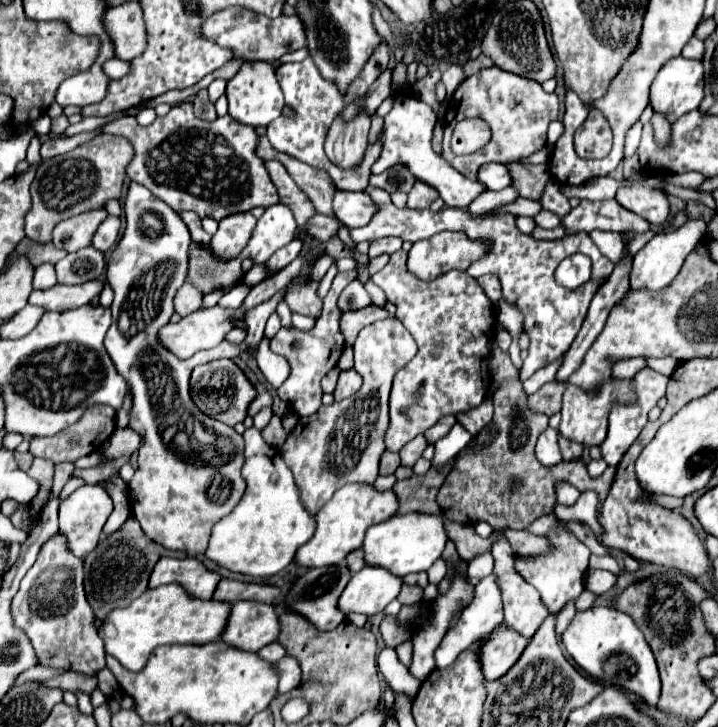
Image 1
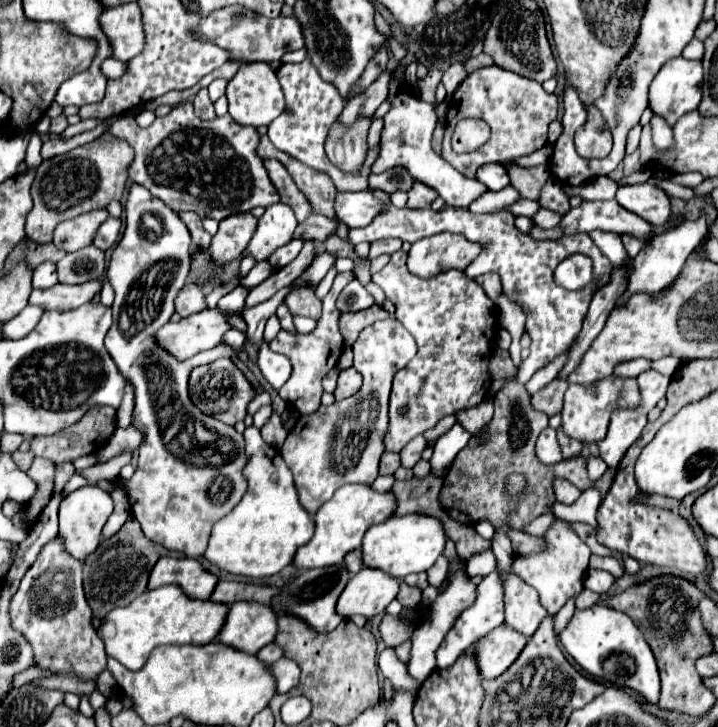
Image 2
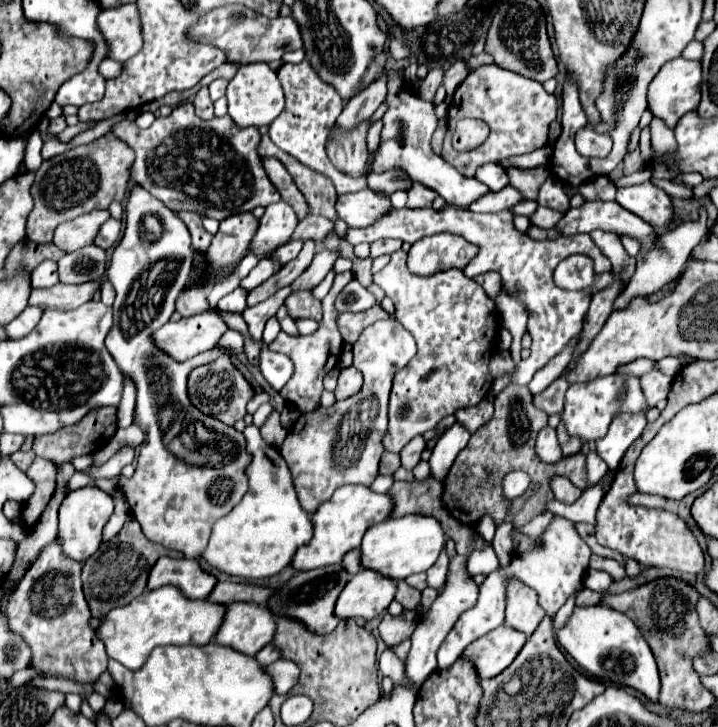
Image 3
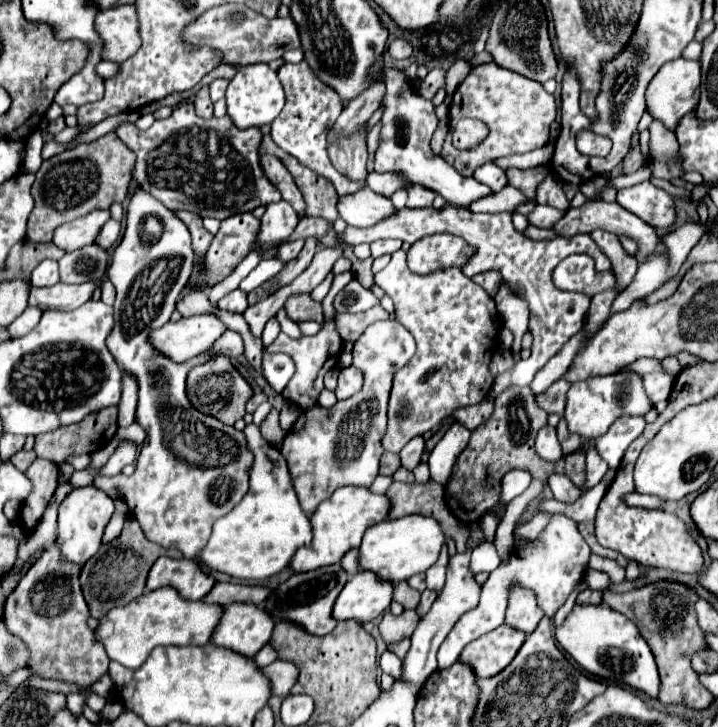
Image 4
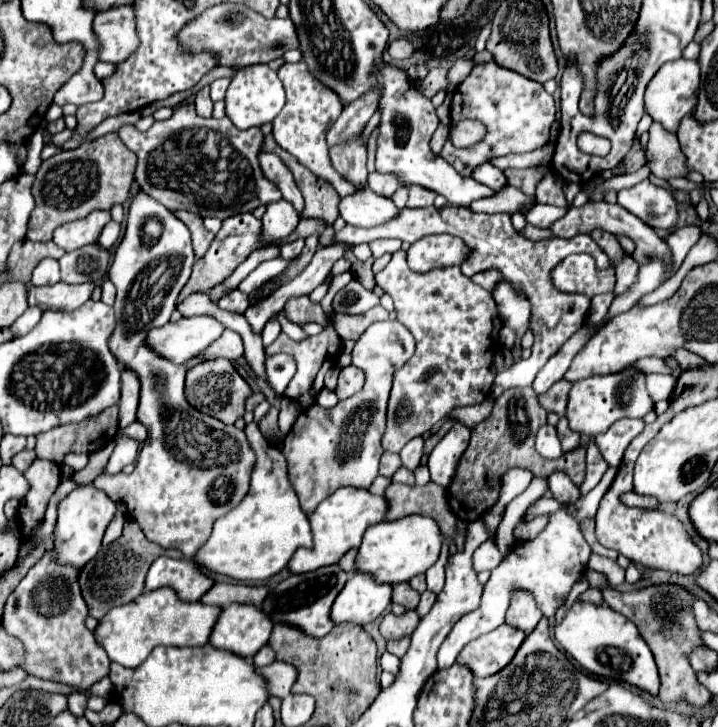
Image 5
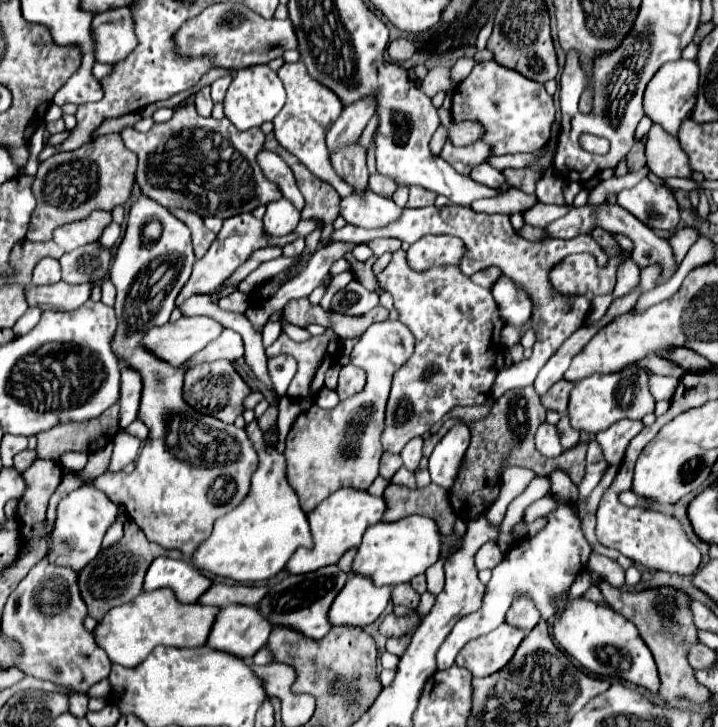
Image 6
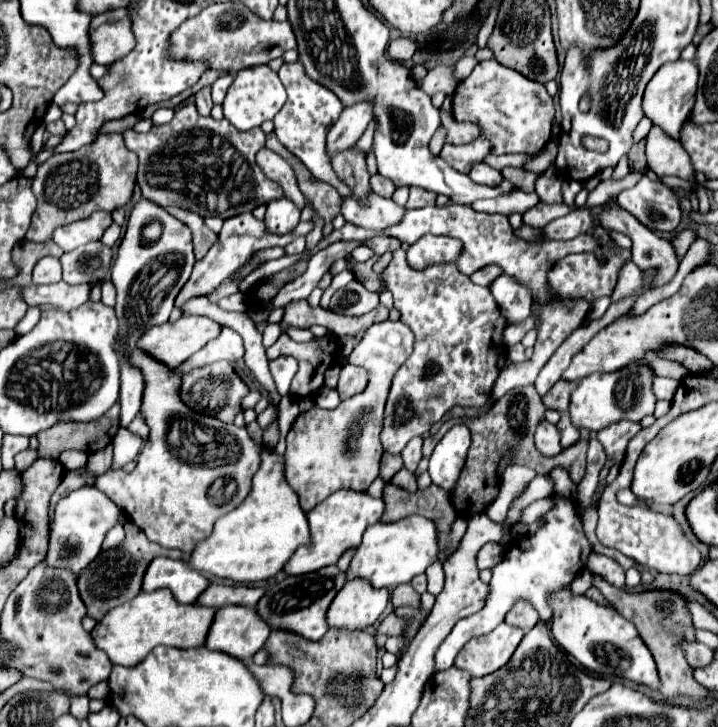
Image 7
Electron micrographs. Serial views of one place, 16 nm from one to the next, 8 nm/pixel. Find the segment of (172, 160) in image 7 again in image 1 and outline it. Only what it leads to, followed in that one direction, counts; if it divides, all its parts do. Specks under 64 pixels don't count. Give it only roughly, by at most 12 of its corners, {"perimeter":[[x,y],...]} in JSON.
{"perimeter":[[182,102],[124,136],[128,178],[202,218],[268,208],[278,192],[256,130]]}

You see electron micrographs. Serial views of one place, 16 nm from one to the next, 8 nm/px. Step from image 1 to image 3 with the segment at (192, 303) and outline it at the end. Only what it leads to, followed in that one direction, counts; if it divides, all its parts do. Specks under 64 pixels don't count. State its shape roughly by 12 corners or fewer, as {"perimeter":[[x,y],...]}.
{"perimeter":[[190,288],[176,300],[182,316],[216,310],[202,288]]}

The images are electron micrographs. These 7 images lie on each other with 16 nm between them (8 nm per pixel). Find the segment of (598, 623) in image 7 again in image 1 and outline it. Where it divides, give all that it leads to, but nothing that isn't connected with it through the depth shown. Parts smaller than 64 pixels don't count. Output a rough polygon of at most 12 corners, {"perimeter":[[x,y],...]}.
{"perimeter":[[608,606],[576,612],[560,638],[592,678],[658,704],[642,632]]}

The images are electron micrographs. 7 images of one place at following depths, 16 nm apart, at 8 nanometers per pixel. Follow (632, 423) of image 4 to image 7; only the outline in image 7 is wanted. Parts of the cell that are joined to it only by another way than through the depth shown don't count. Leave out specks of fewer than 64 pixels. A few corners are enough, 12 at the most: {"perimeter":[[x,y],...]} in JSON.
{"perimeter":[[620,420],[598,432],[606,456],[620,464],[638,422]]}

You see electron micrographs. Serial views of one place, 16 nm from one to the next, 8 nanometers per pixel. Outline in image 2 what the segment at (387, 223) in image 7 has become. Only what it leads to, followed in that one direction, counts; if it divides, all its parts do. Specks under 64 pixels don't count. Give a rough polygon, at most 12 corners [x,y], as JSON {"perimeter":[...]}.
{"perimeter":[[366,188],[336,194],[334,210],[350,228],[368,226],[384,204]]}

